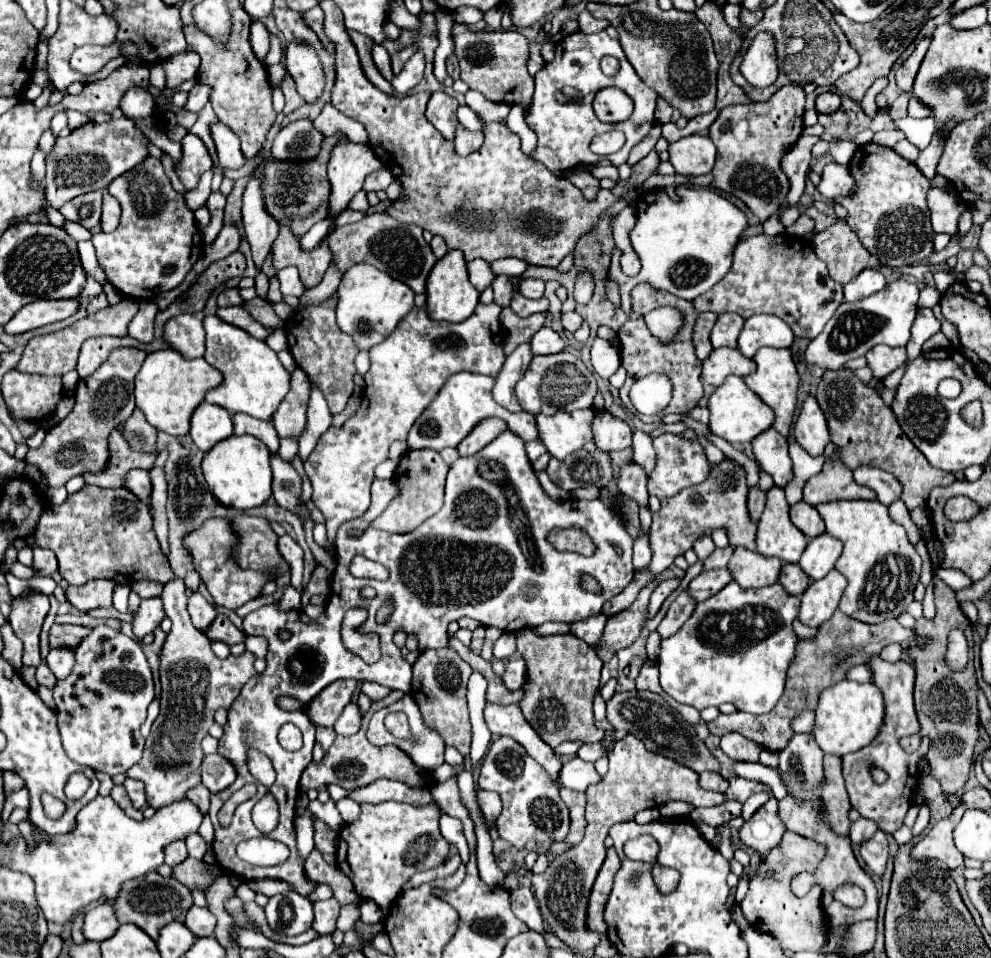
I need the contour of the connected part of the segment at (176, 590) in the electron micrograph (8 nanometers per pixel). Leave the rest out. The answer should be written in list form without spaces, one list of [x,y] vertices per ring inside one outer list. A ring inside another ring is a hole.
[[[173,577],[159,597],[167,617],[173,621],[161,651],[161,713],[151,727],[141,761],[127,771],[127,777],[145,783],[147,803],[153,809],[161,809],[163,805],[185,799],[187,791],[201,783],[201,761],[205,757],[201,741],[215,723],[215,711],[219,707],[231,707],[243,685],[257,675],[253,667],[255,655],[249,651],[239,657],[229,655],[227,659],[213,655],[209,637],[191,623],[187,613],[185,585],[181,579]]]

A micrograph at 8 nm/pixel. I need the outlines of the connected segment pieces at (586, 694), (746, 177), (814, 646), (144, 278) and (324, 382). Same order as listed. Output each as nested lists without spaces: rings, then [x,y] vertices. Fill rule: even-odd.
[[[531,629],[517,631],[517,651],[527,661],[529,677],[529,683],[523,687],[525,697],[521,699],[521,709],[537,735],[549,747],[557,747],[563,741],[601,741],[603,731],[595,727],[591,711],[591,701],[599,691],[603,667],[603,661],[597,657],[597,653],[571,633],[537,637]]]
[[[785,85],[779,91],[775,91],[769,101],[751,103],[751,105],[731,105],[731,107],[721,109],[719,117],[709,127],[709,137],[717,147],[717,161],[715,161],[715,167],[711,171],[711,175],[713,175],[711,185],[739,197],[761,221],[775,215],[779,211],[779,207],[785,205],[785,201],[787,201],[789,179],[781,171],[781,157],[801,137],[803,111],[805,111],[803,107],[805,107],[805,91],[803,91],[803,87],[801,85]]]
[[[835,611],[835,615],[825,621],[815,637],[809,639],[799,639],[797,641],[797,653],[795,659],[789,665],[789,673],[785,679],[785,691],[777,705],[773,707],[771,713],[759,717],[759,719],[747,719],[747,713],[735,711],[733,715],[719,715],[715,721],[707,723],[709,731],[717,737],[723,737],[725,733],[737,731],[743,737],[749,737],[755,743],[761,743],[769,751],[781,751],[793,737],[791,721],[801,713],[801,711],[815,711],[817,701],[821,693],[829,687],[835,685],[837,681],[845,679],[845,673],[855,667],[855,665],[865,665],[873,655],[879,655],[881,649],[889,643],[901,643],[905,645],[907,641],[915,639],[913,629],[905,629],[893,621],[883,621],[881,625],[865,625],[857,619],[843,617],[841,611]]]
[[[155,157],[143,159],[139,165],[113,179],[107,191],[121,203],[121,223],[111,233],[93,235],[97,261],[113,283],[127,297],[151,300],[163,291],[175,289],[203,253],[201,231],[193,211],[187,207],[181,193],[171,187],[161,161]],[[171,267],[171,273],[165,269]]]
[[[337,293],[331,295],[327,301],[323,301],[321,305],[309,305],[305,309],[299,309],[297,321],[295,321],[295,311],[285,321],[289,351],[297,367],[301,367],[309,375],[309,379],[325,393],[325,399],[333,415],[341,413],[347,407],[349,397],[353,395],[353,387],[355,387],[353,359],[359,353],[359,349],[353,345],[353,339],[349,339],[347,333],[341,333],[341,329],[337,327],[335,305],[337,305]]]

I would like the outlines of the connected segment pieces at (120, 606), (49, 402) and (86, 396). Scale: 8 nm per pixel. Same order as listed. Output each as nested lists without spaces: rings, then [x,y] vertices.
[[[116,584],[113,591],[112,605],[122,613],[133,614],[128,607],[128,596],[131,587],[123,584]]]
[[[11,369],[3,375],[3,399],[7,407],[19,419],[41,421],[45,415],[53,413],[63,397],[61,377],[31,375]]]
[[[133,347],[113,349],[107,361],[95,369],[89,377],[77,381],[73,411],[47,431],[41,447],[27,451],[27,463],[39,467],[47,477],[49,487],[63,487],[71,477],[81,473],[99,473],[109,461],[109,433],[123,421],[127,421],[135,409],[133,381],[139,373],[147,353]]]

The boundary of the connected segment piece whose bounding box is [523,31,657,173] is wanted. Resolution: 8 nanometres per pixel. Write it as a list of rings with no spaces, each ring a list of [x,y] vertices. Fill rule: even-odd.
[[[607,31],[601,33],[593,33],[587,35],[583,33],[583,47],[579,43],[579,33],[565,37],[565,41],[561,41],[555,47],[555,59],[551,63],[545,63],[545,67],[535,75],[535,93],[533,93],[533,101],[529,105],[529,109],[523,111],[525,123],[529,125],[529,129],[533,129],[537,133],[537,147],[535,151],[529,155],[535,161],[541,161],[549,171],[567,171],[577,167],[579,163],[597,163],[601,157],[589,151],[589,143],[595,135],[601,135],[605,131],[613,131],[619,129],[625,133],[627,143],[625,149],[607,155],[605,161],[609,161],[611,165],[619,167],[621,163],[627,161],[629,151],[633,149],[633,145],[637,145],[653,127],[655,123],[655,101],[657,101],[657,93],[653,89],[649,89],[649,85],[645,85],[635,69],[629,65],[619,41],[613,41]],[[603,55],[613,55],[619,59],[621,69],[617,73],[617,77],[607,77],[603,75],[599,61]],[[605,87],[619,87],[621,91],[629,93],[629,97],[635,103],[635,111],[633,115],[625,121],[625,123],[601,123],[595,113],[593,113],[593,97],[599,89]],[[639,125],[639,129],[635,129]]]

